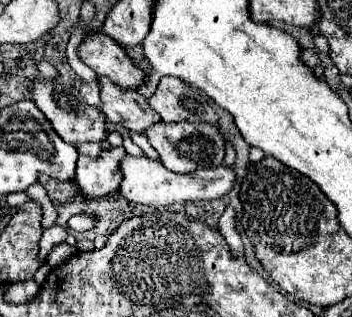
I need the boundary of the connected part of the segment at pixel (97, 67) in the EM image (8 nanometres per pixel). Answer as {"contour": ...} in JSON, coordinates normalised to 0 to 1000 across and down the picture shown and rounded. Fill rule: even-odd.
{"contour":[[[253,104],[224,148],[224,180],[281,243],[315,249],[344,281],[389,287],[412,256],[412,224],[355,167],[355,155],[310,110]]]}

